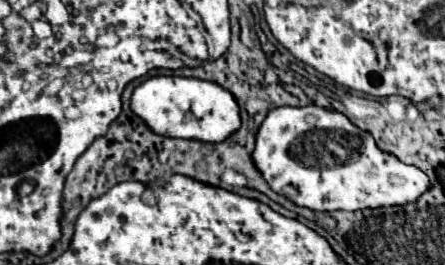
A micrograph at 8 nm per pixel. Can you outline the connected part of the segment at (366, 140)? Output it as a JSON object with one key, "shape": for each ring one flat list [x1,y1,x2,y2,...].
{"shape":[[315,105,269,111,255,135,251,161,275,193,311,211,403,205,415,201,429,187,423,171,379,151,375,139,351,125,345,115]]}

